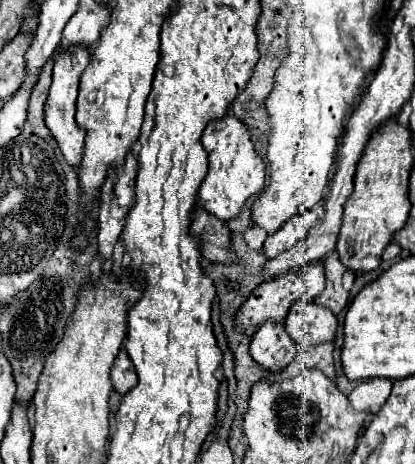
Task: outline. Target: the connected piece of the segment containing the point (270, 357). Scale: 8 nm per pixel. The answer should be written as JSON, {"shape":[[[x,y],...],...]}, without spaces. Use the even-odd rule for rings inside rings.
{"shape":[[[266,322],[250,342],[250,356],[268,372],[284,370],[296,356],[296,342],[286,334],[282,324]]]}

